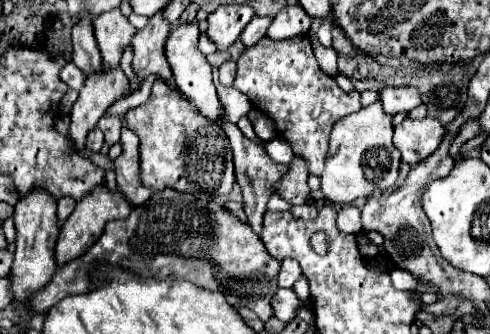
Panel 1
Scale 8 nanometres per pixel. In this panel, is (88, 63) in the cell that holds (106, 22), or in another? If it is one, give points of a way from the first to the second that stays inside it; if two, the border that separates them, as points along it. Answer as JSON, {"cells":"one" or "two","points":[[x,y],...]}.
{"cells":"two","points":[[93,21],[94,36],[96,37],[103,63]]}

